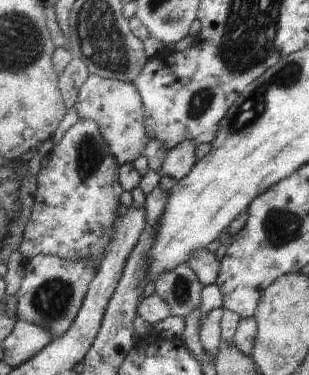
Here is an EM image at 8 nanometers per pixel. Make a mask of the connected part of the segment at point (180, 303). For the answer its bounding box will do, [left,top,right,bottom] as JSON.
[155,263,204,319]

